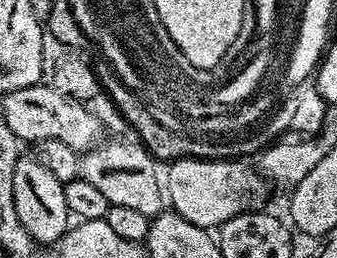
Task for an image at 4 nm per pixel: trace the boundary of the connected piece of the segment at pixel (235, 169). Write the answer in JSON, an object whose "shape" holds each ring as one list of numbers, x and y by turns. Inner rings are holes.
{"shape":[[175,159,169,165,168,186,166,182,166,196,171,207,184,219,207,230,218,228,236,215,257,209,268,186,253,167,250,169,242,164,245,163,227,159]]}

